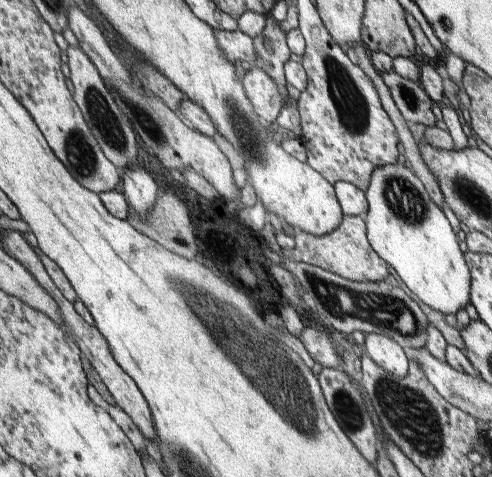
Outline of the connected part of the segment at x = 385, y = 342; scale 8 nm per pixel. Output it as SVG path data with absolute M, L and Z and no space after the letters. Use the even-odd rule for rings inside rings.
M368 333L365 335L365 344L361 348L370 355L370 358L385 371L397 377L405 377L409 371L410 356L395 340L378 333Z

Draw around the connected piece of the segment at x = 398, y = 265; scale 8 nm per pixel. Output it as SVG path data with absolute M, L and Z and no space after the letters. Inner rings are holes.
M394 163L375 168L365 195L369 204L364 215L367 222L367 237L376 254L390 266L401 285L418 302L444 314L456 314L470 300L471 274L464 254L458 246L460 241L452 230L444 211L430 198L422 181L407 164Z

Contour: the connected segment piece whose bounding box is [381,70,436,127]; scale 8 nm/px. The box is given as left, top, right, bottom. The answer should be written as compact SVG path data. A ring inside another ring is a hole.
M393 70L381 73L381 77L398 110L408 122L434 126L436 119L432 113L433 100L419 83L408 80Z

